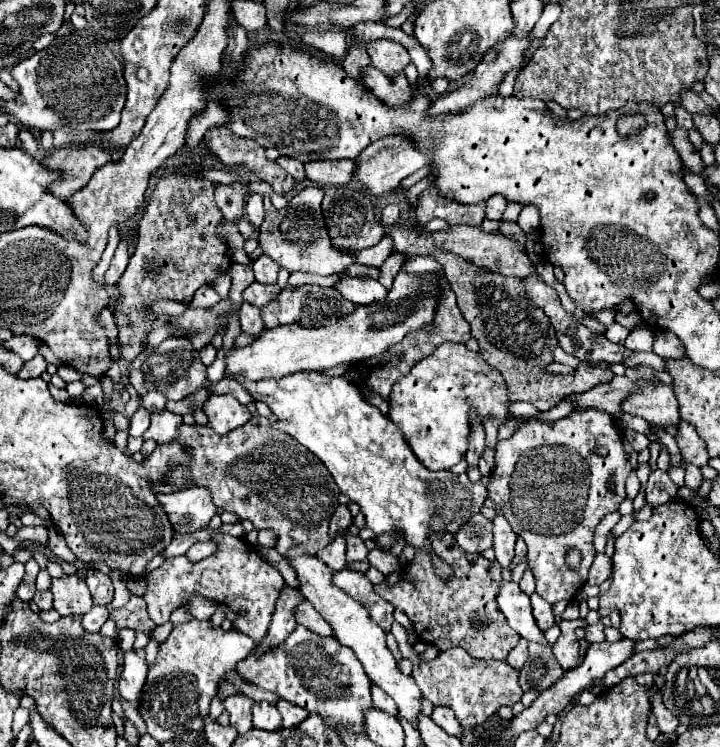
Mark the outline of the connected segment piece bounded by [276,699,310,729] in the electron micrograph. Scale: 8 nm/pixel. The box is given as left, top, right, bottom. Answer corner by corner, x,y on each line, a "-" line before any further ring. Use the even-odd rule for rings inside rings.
280,699
278,701
278,711
282,713
282,719
284,719
284,727
286,729
296,729
310,713
308,711
304,711
302,707
296,707
296,705
292,705
292,703
284,703
284,699

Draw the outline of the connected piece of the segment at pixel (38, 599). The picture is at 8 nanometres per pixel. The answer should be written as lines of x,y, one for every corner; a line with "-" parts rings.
36,591
34,603
36,603
42,611
50,611
50,609
52,609
52,593
50,593
50,591

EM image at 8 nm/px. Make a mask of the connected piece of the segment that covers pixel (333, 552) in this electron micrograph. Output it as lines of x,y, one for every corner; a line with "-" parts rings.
336,537
334,543
330,543
328,547
324,547
322,551
318,551
316,555
334,571
342,571
346,567
346,543
344,543
344,537

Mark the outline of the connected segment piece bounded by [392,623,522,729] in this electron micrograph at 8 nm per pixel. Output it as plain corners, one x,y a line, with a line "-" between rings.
394,623
392,635
398,643
402,658
413,663
412,677
420,687
422,697
432,701
434,705
450,707
464,729
482,725
500,707
512,707
522,697
522,689
518,685
518,671
512,669
506,661
480,661
470,657
464,649
456,647
452,651
440,653
434,661
420,663
419,654
409,644
407,630
400,623

